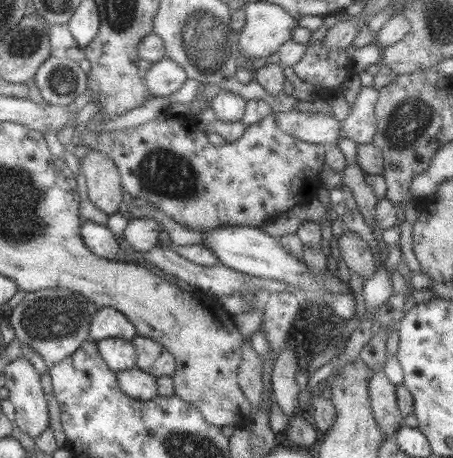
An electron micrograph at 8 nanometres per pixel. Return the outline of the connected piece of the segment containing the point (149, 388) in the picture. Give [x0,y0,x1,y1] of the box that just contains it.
[117,366,158,401]

